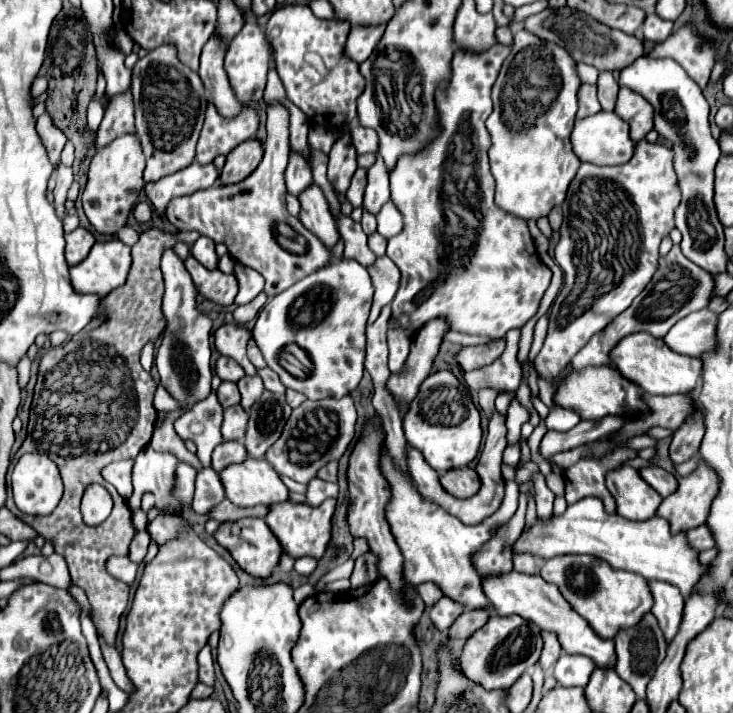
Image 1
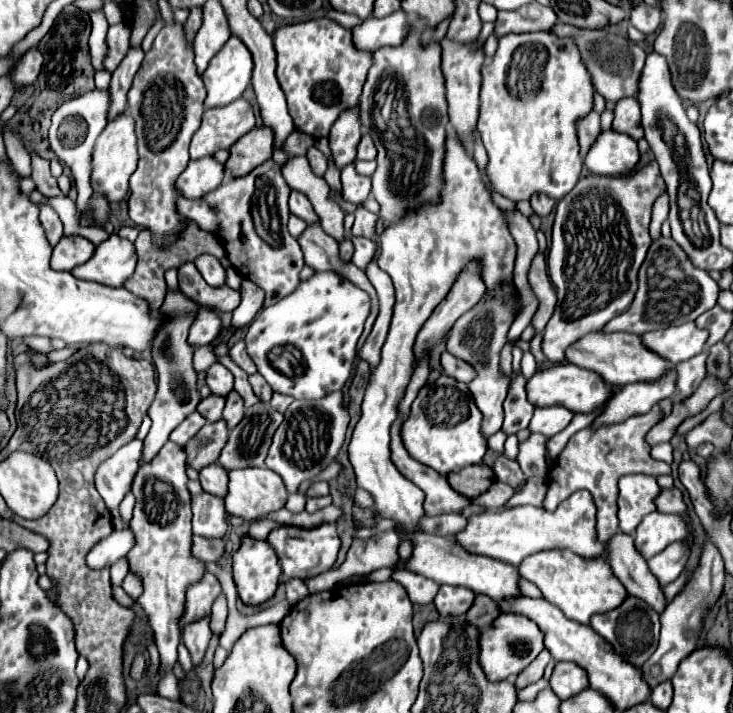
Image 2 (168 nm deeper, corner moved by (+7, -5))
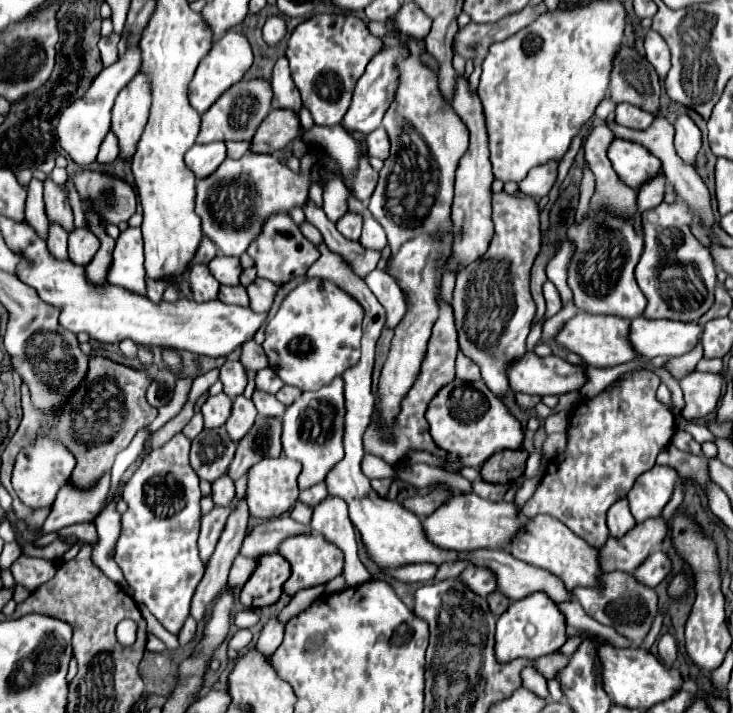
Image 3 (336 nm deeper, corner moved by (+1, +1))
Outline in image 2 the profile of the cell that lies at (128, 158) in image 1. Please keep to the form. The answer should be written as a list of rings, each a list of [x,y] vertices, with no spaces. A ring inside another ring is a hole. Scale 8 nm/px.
[[[125,110],[117,114],[113,120],[107,122],[105,130],[99,134],[95,152],[93,152],[93,176],[91,184],[99,192],[105,194],[109,204],[117,204],[125,198],[129,190],[129,176],[137,168],[137,136],[135,136],[135,122],[131,118],[131,112]]]

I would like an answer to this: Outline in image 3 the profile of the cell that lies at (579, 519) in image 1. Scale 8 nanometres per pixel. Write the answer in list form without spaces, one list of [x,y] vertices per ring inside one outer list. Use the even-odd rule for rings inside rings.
[[[463,494],[449,498],[445,506],[439,506],[433,514],[423,520],[427,538],[445,548],[445,550],[479,550],[479,548],[507,548],[511,538],[527,526],[527,520],[521,516],[521,506],[509,502],[489,502],[475,494]]]

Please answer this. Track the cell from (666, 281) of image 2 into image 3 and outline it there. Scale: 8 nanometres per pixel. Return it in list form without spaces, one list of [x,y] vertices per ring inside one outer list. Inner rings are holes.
[[[683,202],[675,204],[659,204],[657,208],[645,210],[641,214],[643,230],[645,230],[645,250],[643,256],[635,268],[635,278],[641,288],[641,292],[647,298],[647,308],[643,312],[645,318],[667,318],[667,320],[679,320],[679,322],[695,322],[699,320],[715,302],[715,284],[717,284],[717,270],[715,262],[711,258],[711,252],[691,234],[689,224],[693,216]]]

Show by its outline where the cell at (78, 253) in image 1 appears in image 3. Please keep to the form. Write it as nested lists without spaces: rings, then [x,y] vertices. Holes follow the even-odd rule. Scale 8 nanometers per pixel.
[[[73,228],[69,232],[69,260],[79,266],[87,266],[99,250],[99,238],[87,228]]]

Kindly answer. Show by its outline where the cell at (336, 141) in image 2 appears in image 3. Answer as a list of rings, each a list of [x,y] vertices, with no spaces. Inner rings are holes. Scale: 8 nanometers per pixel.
[[[383,38],[385,48],[383,52],[379,52],[367,66],[365,74],[359,78],[355,92],[353,92],[353,100],[351,106],[343,118],[343,128],[347,132],[359,132],[363,136],[371,134],[373,130],[377,130],[381,126],[383,114],[389,108],[393,96],[395,96],[395,82],[397,82],[397,70],[395,70],[395,60],[399,56],[407,56],[407,50],[403,48],[403,42],[395,40],[395,38]]]

